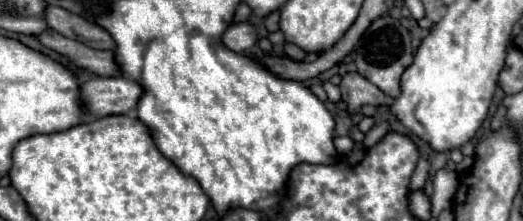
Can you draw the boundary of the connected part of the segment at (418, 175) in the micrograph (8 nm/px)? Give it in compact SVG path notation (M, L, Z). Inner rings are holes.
M425 158L419 160L413 176L411 176L411 182L409 182L409 192L415 192L415 190L421 190L425 186L425 180L427 180L427 170L429 170L429 162Z

